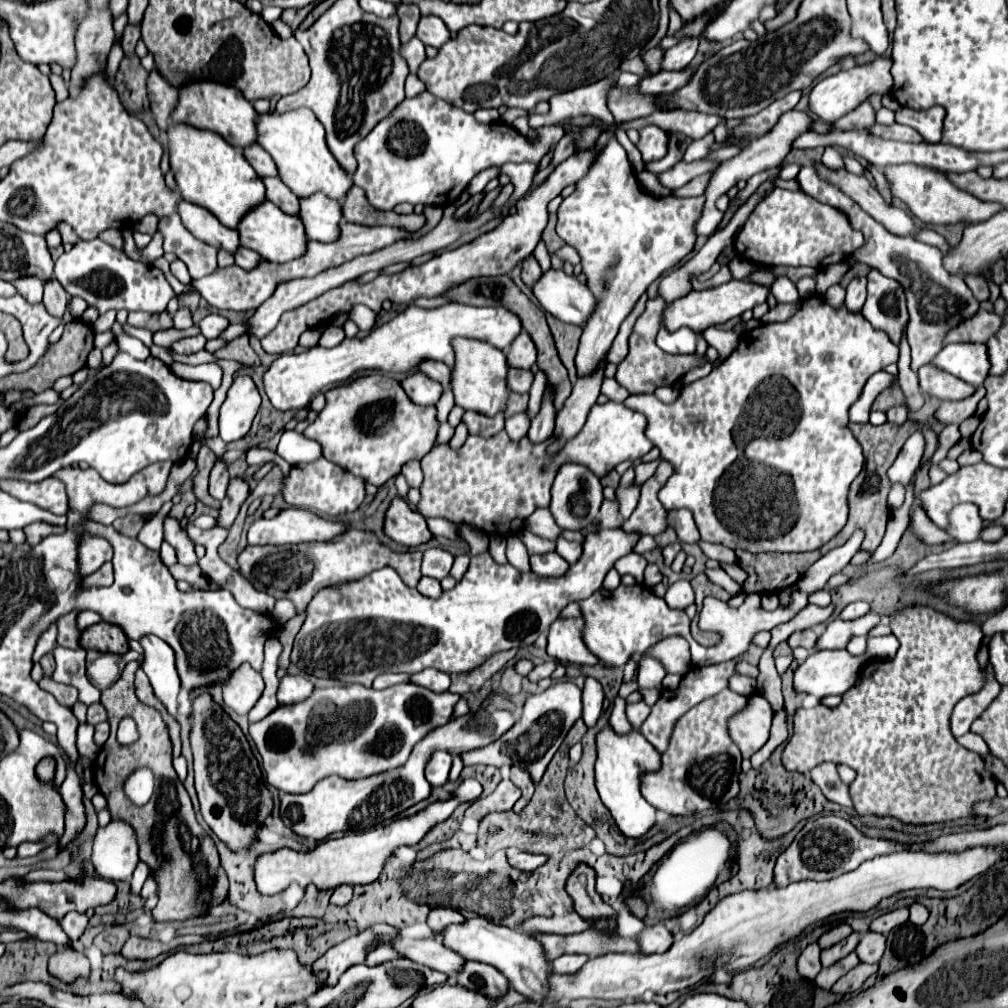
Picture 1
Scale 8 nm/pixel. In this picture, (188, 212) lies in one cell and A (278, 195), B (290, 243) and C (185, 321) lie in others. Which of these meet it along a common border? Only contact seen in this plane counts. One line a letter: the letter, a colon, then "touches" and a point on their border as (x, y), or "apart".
A: apart
B: touches (239, 237)
C: apart

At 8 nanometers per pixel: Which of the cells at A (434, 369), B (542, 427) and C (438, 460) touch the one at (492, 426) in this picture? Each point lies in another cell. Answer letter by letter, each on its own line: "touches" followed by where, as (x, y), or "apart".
A: apart
B: apart
C: touches (485, 437)

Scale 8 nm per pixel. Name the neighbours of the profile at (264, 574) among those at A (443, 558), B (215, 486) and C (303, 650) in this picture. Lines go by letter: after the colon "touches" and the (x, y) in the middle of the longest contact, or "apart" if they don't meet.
A: touches (421, 565)
B: apart
C: touches (382, 568)

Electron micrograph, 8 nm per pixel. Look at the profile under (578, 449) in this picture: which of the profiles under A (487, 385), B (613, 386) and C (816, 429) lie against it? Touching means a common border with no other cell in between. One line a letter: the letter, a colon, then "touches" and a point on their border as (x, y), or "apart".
A: apart
B: touches (616, 401)
C: touches (646, 419)

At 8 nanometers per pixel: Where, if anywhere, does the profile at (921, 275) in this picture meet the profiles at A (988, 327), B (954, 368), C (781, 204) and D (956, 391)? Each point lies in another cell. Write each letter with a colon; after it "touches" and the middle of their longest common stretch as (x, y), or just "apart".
A: touches (961, 323)
B: touches (938, 352)
C: touches (844, 213)
D: touches (922, 366)

